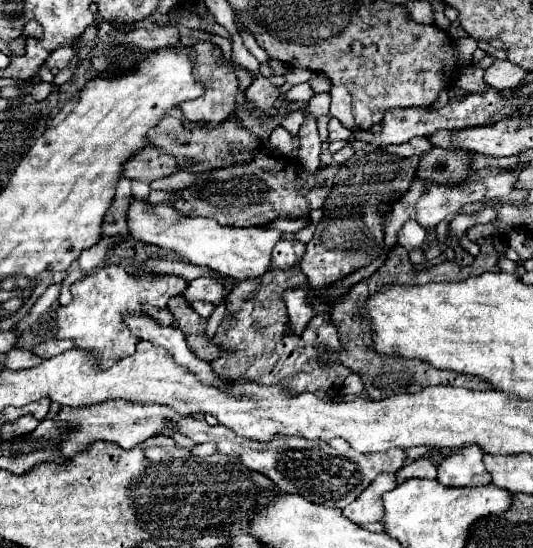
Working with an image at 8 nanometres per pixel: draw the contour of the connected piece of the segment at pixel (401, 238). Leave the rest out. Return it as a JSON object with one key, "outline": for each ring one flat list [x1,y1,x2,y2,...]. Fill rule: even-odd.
{"outline":[[407,221,397,235,397,243,407,249,415,249,415,247,423,245,425,235,427,235,427,231,423,225,419,225,417,221]]}

